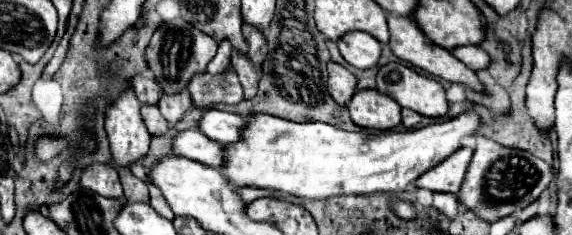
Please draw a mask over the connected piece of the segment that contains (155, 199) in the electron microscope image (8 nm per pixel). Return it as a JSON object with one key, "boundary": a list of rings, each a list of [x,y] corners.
{"boundary":[[[146,173],[142,175],[142,179],[148,183],[148,187],[150,187],[150,205],[160,213],[160,215],[164,215],[164,217],[168,217],[168,219],[174,219],[174,213],[172,213],[172,209],[168,207],[168,203],[164,201],[164,197],[162,197],[162,193],[158,193],[158,189],[154,189],[154,185],[148,181],[148,177],[146,177]]]}

